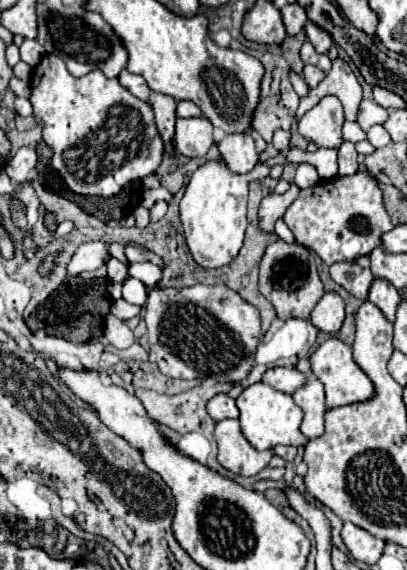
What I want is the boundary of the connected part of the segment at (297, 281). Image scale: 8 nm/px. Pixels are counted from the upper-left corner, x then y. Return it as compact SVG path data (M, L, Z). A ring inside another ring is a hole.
M281 239L267 245L265 255L259 263L259 291L273 303L279 319L289 319L289 317L309 319L313 307L325 293L311 251L297 243L287 245Z

